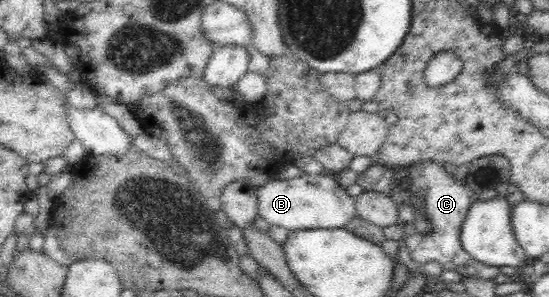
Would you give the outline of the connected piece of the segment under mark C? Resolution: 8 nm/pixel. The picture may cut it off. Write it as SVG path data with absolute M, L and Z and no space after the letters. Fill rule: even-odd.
M376 160L364 171L356 175L356 184L362 191L379 192L390 197L398 209L398 225L403 231L403 241L416 265L438 262L444 271L454 271L458 275L474 276L492 280L500 274L500 267L487 266L472 259L461 246L461 226L466 219L470 205L473 203L470 192L464 188L464 181L450 176L435 160L422 160L410 166L384 166ZM424 197L424 206L415 206L413 200ZM424 215L431 222L432 231L420 235L416 229L416 217Z

